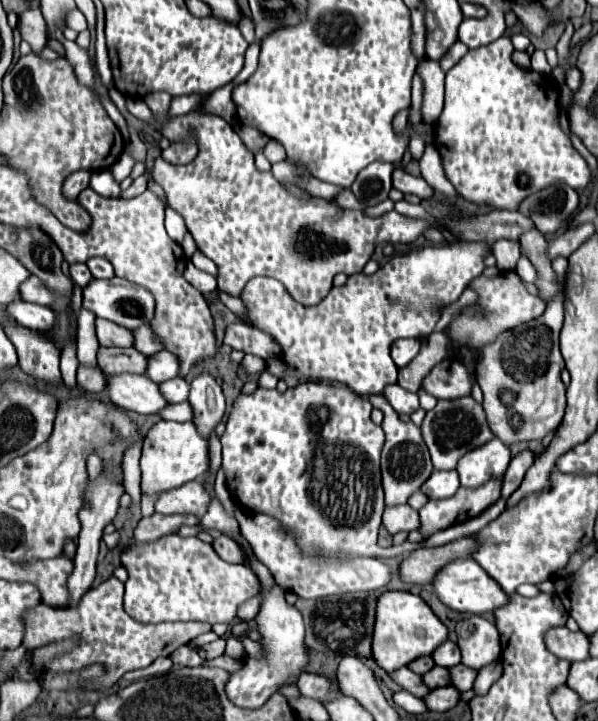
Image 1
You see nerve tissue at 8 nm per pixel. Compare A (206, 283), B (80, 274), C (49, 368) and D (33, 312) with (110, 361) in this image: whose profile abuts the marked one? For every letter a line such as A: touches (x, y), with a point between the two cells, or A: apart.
A: apart
B: apart
C: apart
D: apart

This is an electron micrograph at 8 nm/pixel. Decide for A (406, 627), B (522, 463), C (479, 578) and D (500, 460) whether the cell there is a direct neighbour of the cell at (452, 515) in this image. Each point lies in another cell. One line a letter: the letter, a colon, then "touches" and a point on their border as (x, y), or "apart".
A: apart
B: touches (501, 485)
C: apart
D: touches (481, 483)

